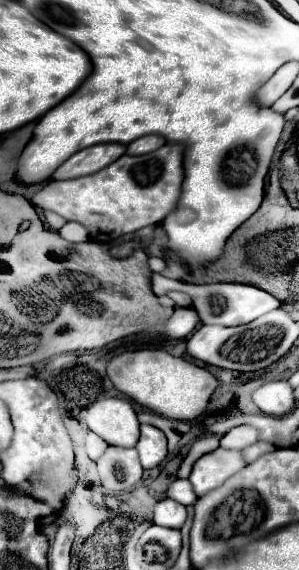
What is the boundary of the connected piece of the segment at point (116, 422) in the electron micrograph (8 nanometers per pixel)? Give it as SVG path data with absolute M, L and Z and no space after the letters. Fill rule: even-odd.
M111 397L97 399L85 415L87 427L97 433L105 443L115 447L135 447L139 439L139 421L129 401L113 397L113 413L111 413Z

